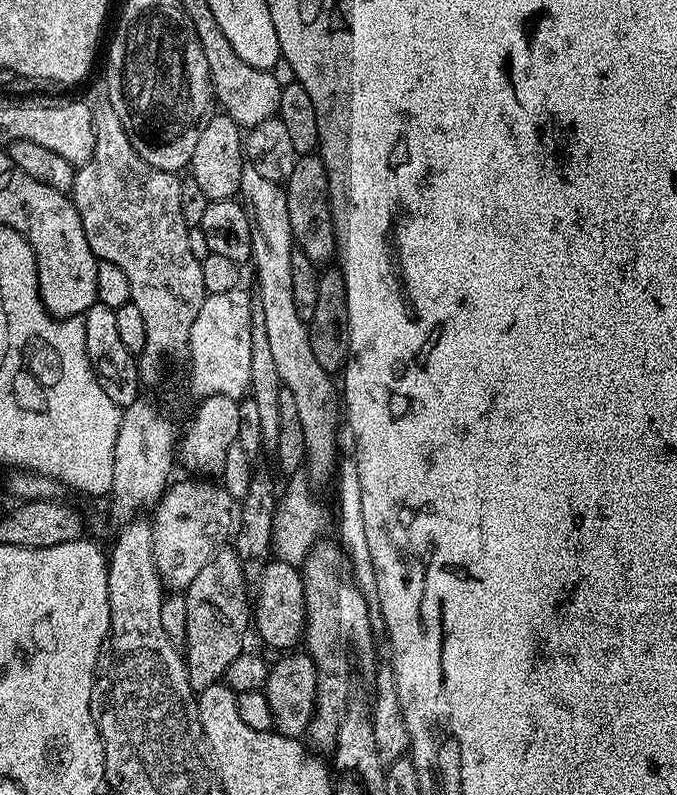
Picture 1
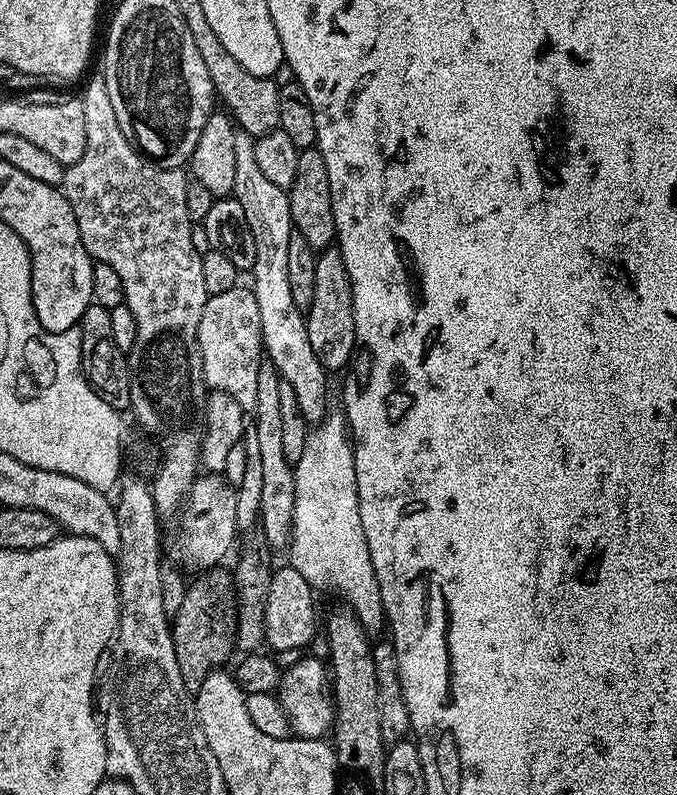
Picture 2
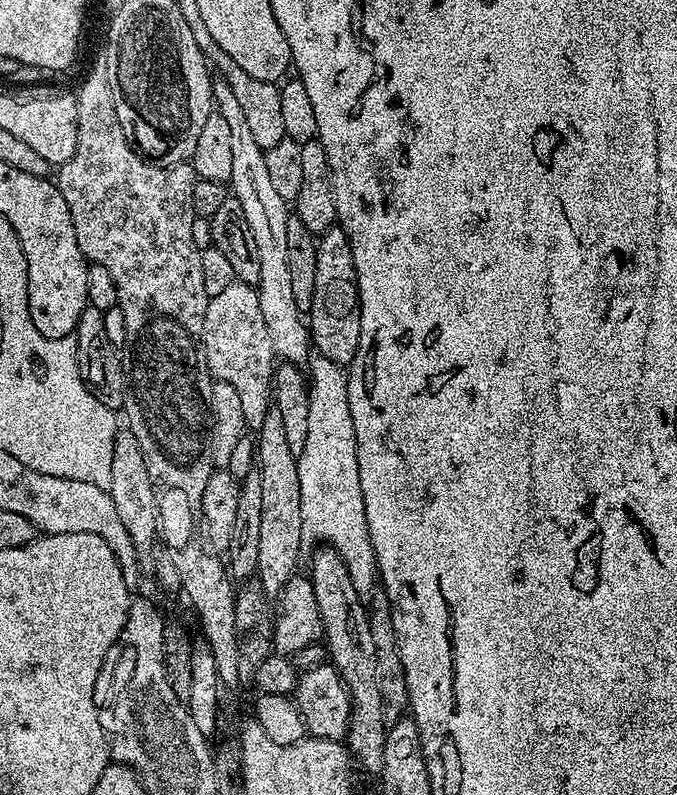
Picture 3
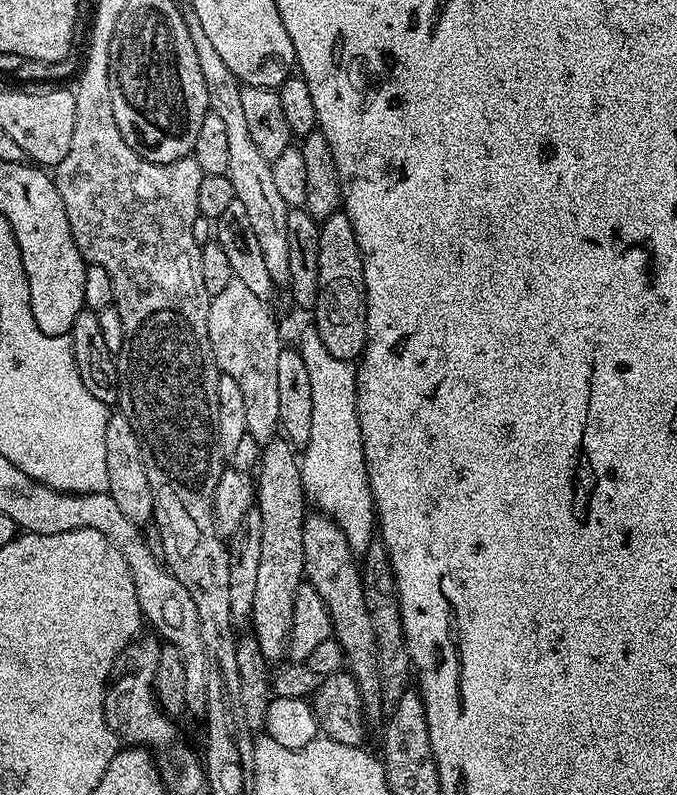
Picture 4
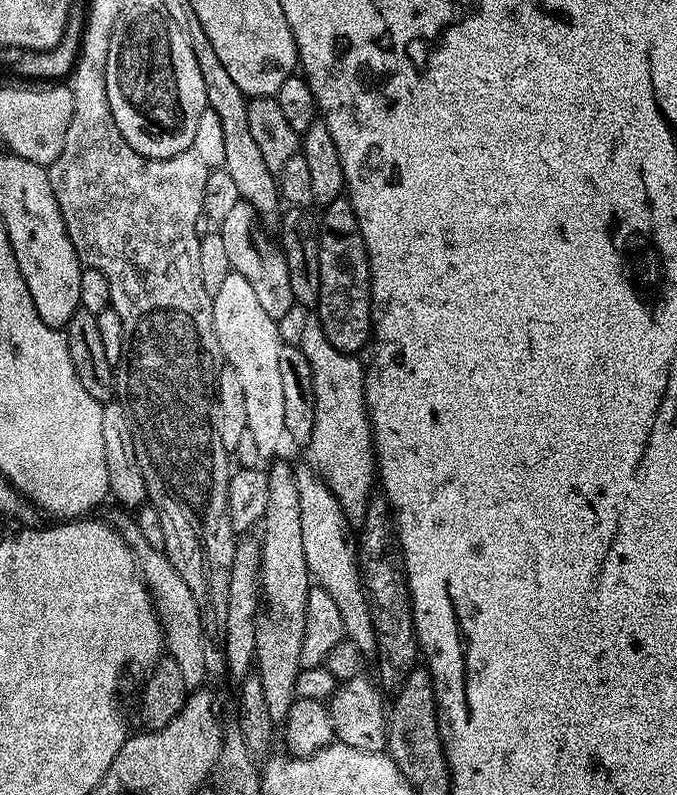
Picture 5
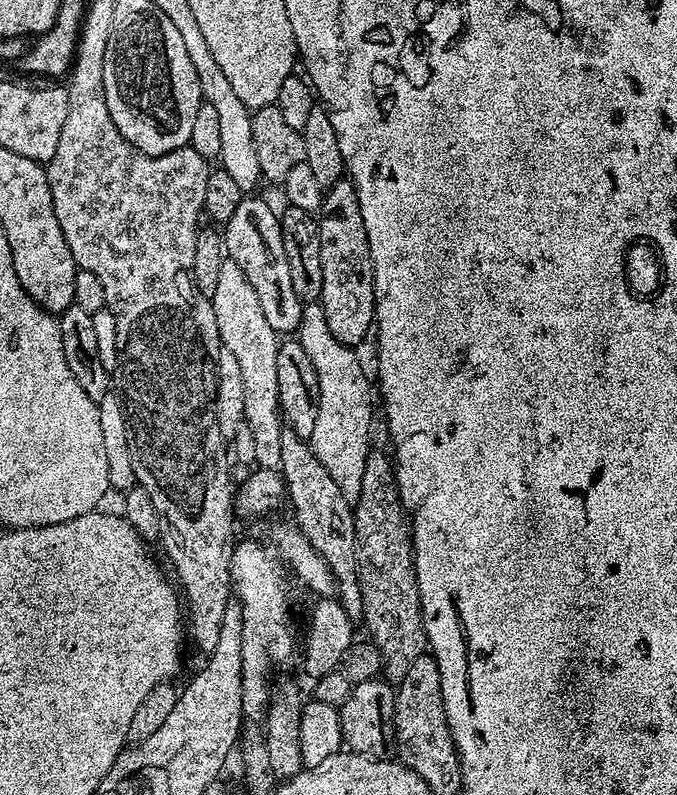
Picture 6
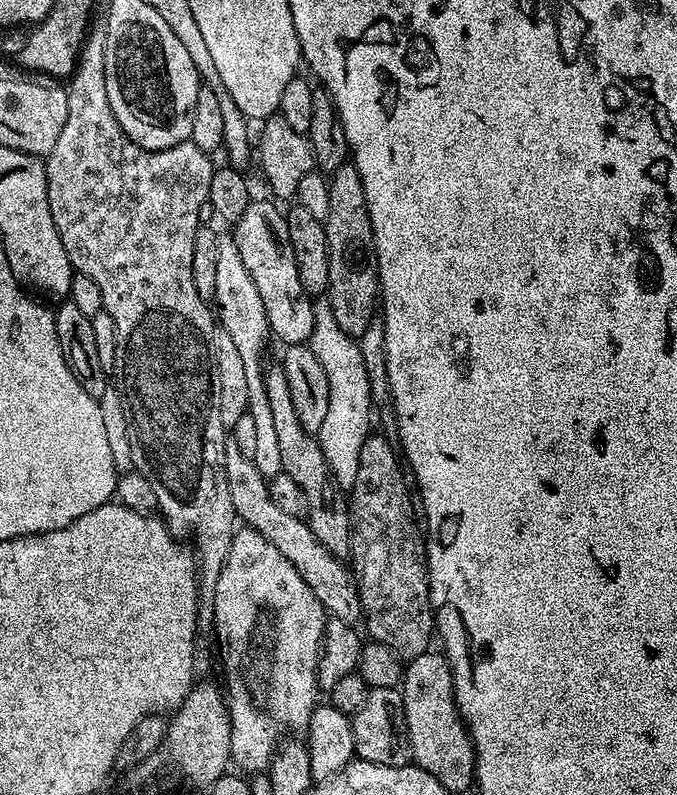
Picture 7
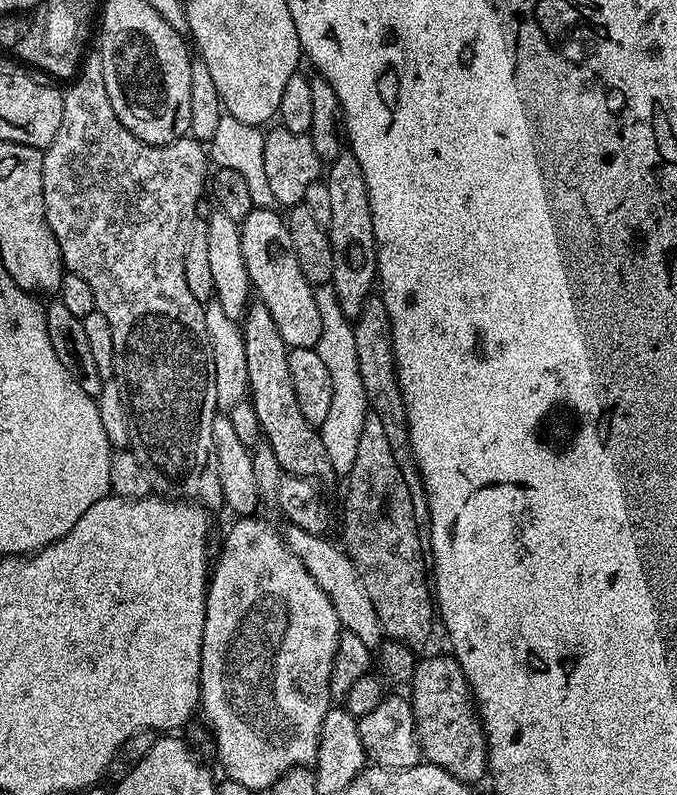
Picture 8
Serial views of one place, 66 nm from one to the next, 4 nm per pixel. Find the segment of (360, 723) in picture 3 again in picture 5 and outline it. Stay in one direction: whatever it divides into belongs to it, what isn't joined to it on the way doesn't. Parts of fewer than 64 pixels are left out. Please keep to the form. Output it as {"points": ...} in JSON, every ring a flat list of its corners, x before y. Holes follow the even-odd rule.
{"points":[[296,468,294,486,298,488,298,507,302,521,302,554,306,554,309,577,315,587,326,590,330,599,342,614,344,635,358,648,364,658,376,651,374,622,370,618,368,595,364,592,364,581,360,578,358,536,353,521,342,510,338,498,326,486,315,468]]}

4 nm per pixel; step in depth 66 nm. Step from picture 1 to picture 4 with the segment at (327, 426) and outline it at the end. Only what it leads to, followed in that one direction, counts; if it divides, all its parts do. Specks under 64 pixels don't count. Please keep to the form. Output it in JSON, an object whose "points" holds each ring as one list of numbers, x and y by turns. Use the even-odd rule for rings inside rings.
{"points":[[191,6,183,9,184,21,190,30,190,38,194,42,194,50,198,54,198,66,202,66,202,78,206,82,208,106,211,112,219,114,226,125,228,138,228,156,230,166,226,175,234,186,236,200,242,202,246,214,250,217,250,226,254,226,254,234,258,238,258,246,262,246,262,258,266,258,266,270,270,272,273,285,287,285,290,278,290,246,286,246,286,214,289,206,282,202,274,183,272,165,266,158,262,158,258,146,254,146,246,126,246,117,242,107,241,82,237,76,230,74,226,62,210,38,206,38,206,30,202,30,202,22,198,22,198,14,194,14]]}

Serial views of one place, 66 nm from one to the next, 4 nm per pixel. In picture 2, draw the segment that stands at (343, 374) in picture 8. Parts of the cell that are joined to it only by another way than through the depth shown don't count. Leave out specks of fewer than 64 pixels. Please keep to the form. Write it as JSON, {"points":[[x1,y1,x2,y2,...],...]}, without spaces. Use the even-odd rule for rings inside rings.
{"points":[[340,410,329,411,328,415,309,431,306,450,292,469,294,474,294,522,292,523,292,542,286,549,287,563,313,590,320,590,329,584,336,592,344,592,347,607,356,613,364,633,369,640,376,642,386,632,386,617,382,590,374,574,374,562,370,558,370,546,366,546,366,534,362,530,362,517,358,514,358,482,354,470,353,443,347,419]]}

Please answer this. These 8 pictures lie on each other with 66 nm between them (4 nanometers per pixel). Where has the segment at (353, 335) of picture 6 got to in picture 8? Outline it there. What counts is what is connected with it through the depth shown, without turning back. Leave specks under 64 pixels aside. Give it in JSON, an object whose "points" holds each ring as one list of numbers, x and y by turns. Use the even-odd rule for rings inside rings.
{"points":[[350,150,338,154,326,168,326,183,330,190,332,219,328,227,330,246,334,250,334,274,332,289,336,291,338,306,350,318,355,318,362,306,373,295,378,280,376,270,376,239,374,222,370,214,370,194,362,178,362,166]]}

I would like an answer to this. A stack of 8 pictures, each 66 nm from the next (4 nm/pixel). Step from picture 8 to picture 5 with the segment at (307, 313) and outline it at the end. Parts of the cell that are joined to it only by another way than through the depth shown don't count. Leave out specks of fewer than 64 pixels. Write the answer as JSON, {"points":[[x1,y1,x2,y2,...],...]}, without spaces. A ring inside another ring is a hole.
{"points":[[240,200,238,206,234,206,226,218,222,218,218,231,226,249,226,255,230,257,232,271,242,274,242,278,250,282,254,295,258,298,259,304,266,309,266,314,270,314,270,318,284,322,288,311,294,308,290,290,290,270,286,270,283,266,268,268,259,246,256,245,256,224,258,225,258,217,255,210,246,201]]}

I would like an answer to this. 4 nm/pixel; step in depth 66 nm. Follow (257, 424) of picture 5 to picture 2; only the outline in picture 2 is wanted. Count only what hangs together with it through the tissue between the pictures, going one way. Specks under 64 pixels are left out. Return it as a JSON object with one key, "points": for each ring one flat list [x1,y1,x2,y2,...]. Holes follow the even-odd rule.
{"points":[[237,286,226,290,226,294,209,296,202,310,202,322,198,322,198,346,202,354,204,383,209,389,214,392,229,392,238,406,242,406,245,414,255,413,258,402,258,370,265,363,266,353,262,338,262,318,258,318,258,302,251,287]]}

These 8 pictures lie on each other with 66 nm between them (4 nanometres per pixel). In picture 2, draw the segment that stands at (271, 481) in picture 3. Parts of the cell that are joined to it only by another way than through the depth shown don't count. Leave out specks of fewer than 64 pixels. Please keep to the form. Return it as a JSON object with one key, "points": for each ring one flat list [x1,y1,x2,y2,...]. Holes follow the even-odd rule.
{"points":[[271,362,260,365,258,370,258,402,254,413,254,423,258,430,258,447,262,461,262,506,259,525,262,538,269,549,287,549,292,542,292,523,294,522,294,474,293,464,286,458,282,439,282,417,280,416,279,391,280,376]]}

